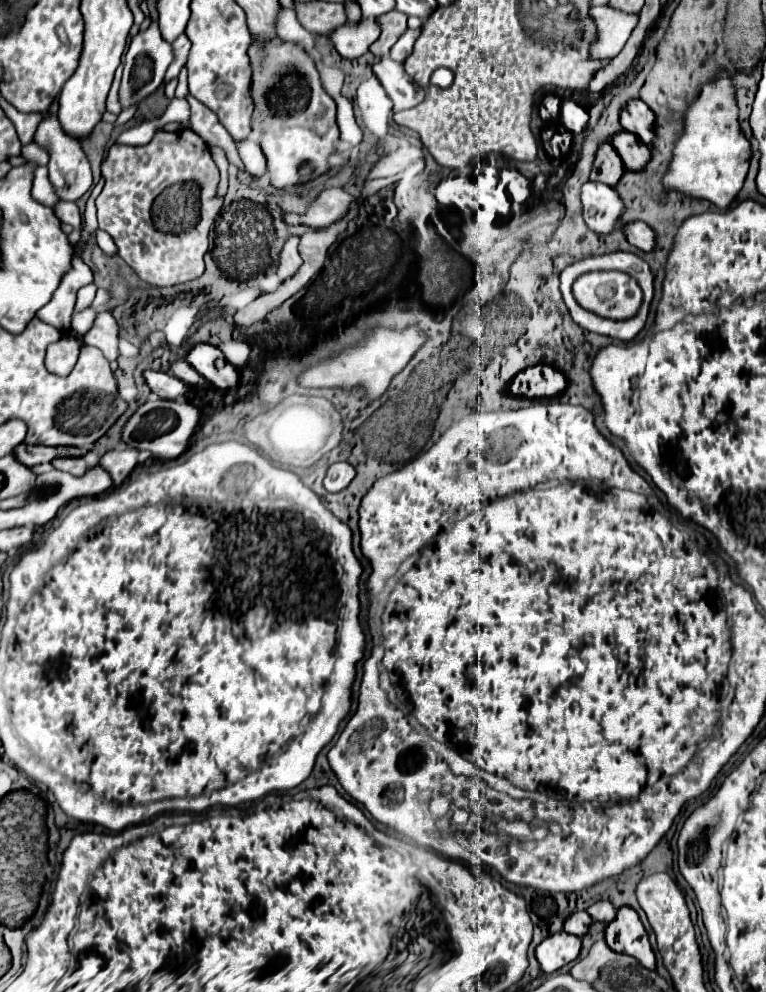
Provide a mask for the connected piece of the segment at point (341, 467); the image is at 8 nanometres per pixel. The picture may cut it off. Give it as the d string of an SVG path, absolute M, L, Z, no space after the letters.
M336 462L328 468L328 474L324 478L324 488L328 492L342 492L344 488L348 488L354 474L356 472L348 462Z

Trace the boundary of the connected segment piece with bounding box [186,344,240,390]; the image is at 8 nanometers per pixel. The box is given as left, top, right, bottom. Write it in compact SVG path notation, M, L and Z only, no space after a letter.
M196 344L186 360L216 388L236 390L240 382L240 372L224 358L220 348L210 344Z

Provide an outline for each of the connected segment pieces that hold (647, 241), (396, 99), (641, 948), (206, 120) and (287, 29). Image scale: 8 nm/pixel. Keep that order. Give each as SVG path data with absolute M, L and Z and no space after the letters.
M632 222L624 228L626 238L630 244L634 244L636 248L644 250L644 252L652 252L656 248L654 242L654 230L650 230L650 226L646 222Z
M386 56L374 64L374 74L386 88L390 100L394 102L394 112L412 108L424 100L424 96L416 96L416 86L412 84L410 76L402 70L402 62L394 62Z
M620 908L616 918L606 926L606 944L616 952L634 956L642 966L654 970L654 952L648 942L648 932L632 908Z
M188 96L188 102L190 102L190 108L192 108L192 130L196 134L200 134L200 138L208 144L208 146L218 146L226 152L228 156L228 162L232 168L236 170L244 170L244 164L238 156L238 150L236 150L236 144L232 142L230 134L224 130L224 126L218 122L218 118L202 104L198 102L196 98Z
M282 8L278 14L278 22L276 22L276 33L282 40L296 42L307 53L313 53L315 45L311 33L298 22L294 10Z

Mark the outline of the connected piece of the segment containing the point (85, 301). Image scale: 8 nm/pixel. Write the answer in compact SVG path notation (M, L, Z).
M88 284L88 286L80 288L80 292L78 292L78 304L76 304L76 310L80 312L80 310L88 308L88 306L92 304L94 296L96 296L96 284Z

